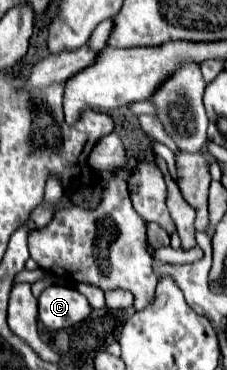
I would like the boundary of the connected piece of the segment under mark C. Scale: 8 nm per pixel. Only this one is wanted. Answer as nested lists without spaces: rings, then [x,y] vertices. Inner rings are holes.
[[[49,286],[39,296],[39,320],[47,330],[63,330],[91,314],[87,298],[71,286]]]

